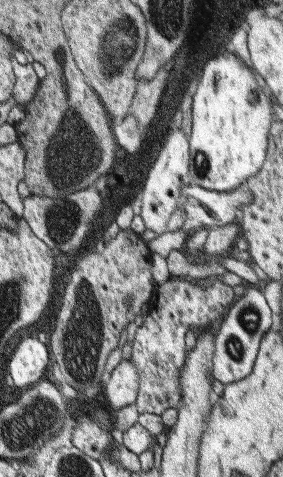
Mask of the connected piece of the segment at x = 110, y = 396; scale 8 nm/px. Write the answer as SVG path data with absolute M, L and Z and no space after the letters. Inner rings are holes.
M121 360L110 372L102 392L110 412L133 404L138 391L138 370L134 362Z

